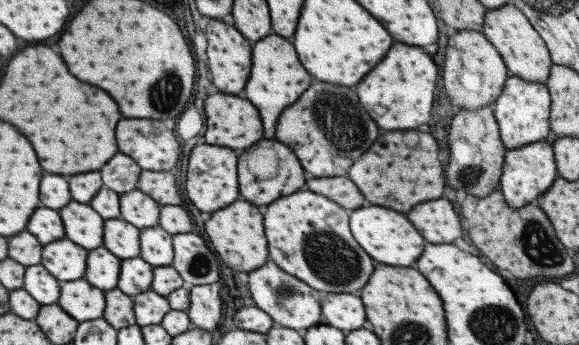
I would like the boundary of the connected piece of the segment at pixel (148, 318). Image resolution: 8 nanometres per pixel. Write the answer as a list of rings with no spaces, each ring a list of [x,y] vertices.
[[[150,289],[131,297],[133,301],[133,313],[135,324],[140,327],[143,325],[158,324],[167,311],[168,301],[166,297],[157,295]]]

